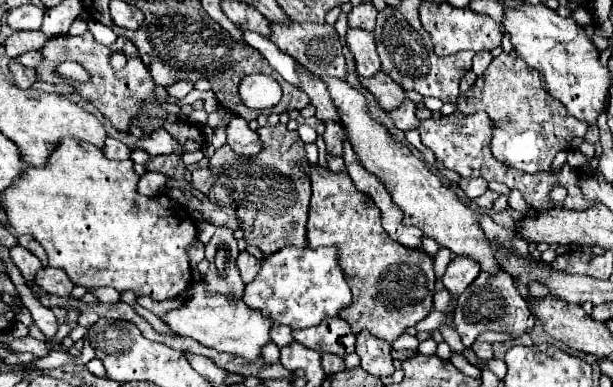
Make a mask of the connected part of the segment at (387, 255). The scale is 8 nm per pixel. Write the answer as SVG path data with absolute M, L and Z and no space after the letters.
M320 164L304 166L312 182L308 246L338 246L340 266L346 282L352 288L352 306L340 312L340 318L352 326L352 332L372 332L386 342L394 342L408 326L416 326L432 310L434 296L434 258L418 254L418 248L408 248L392 240L382 228L380 210L366 194L356 190L346 172L332 172Z

